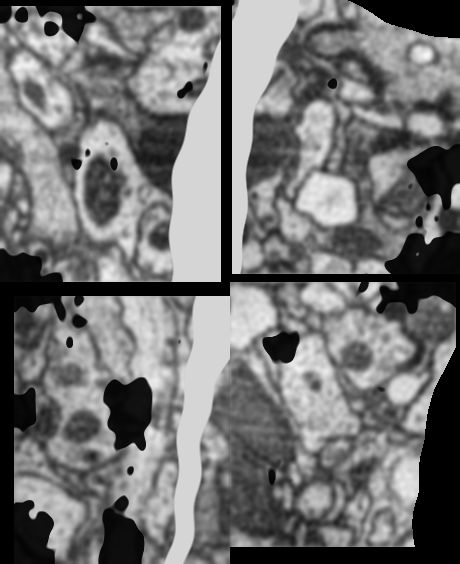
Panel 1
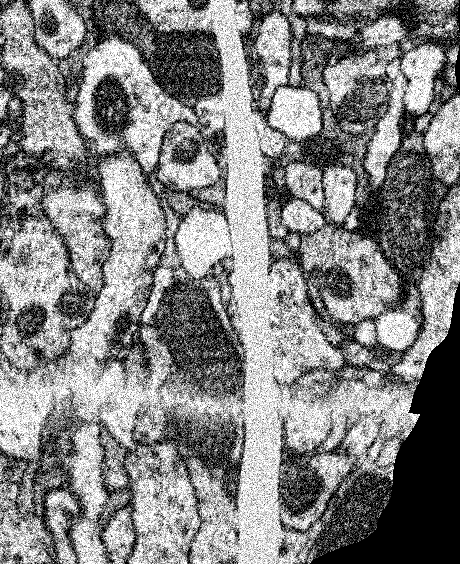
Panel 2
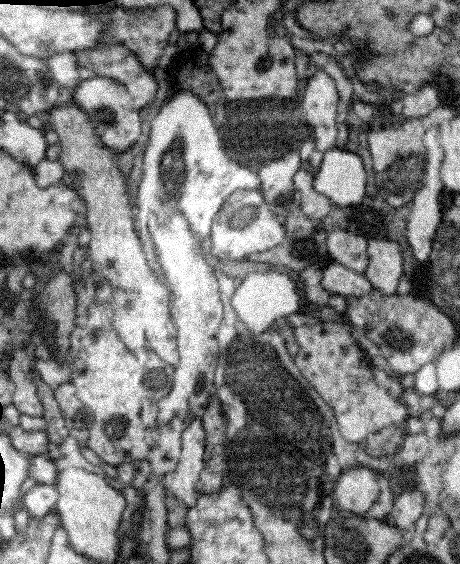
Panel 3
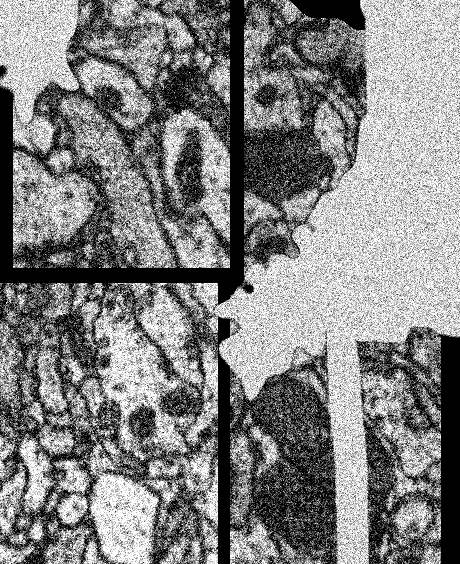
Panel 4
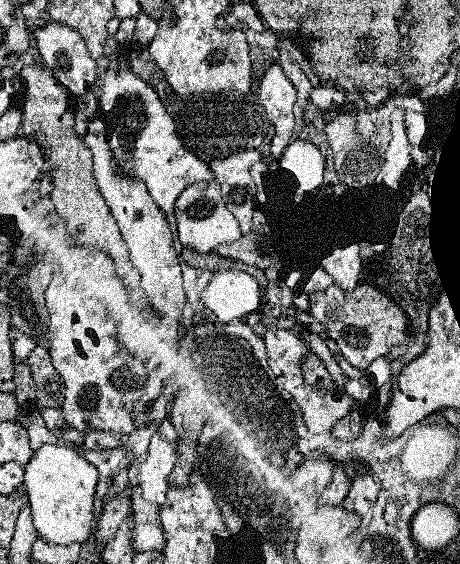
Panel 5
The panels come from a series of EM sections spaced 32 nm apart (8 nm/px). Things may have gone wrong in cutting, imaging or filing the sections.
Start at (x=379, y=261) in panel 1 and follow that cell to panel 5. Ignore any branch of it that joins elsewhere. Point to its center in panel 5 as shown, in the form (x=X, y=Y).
(x=343, y=263)

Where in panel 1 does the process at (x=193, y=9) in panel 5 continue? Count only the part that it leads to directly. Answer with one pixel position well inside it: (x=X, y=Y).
(x=176, y=79)

